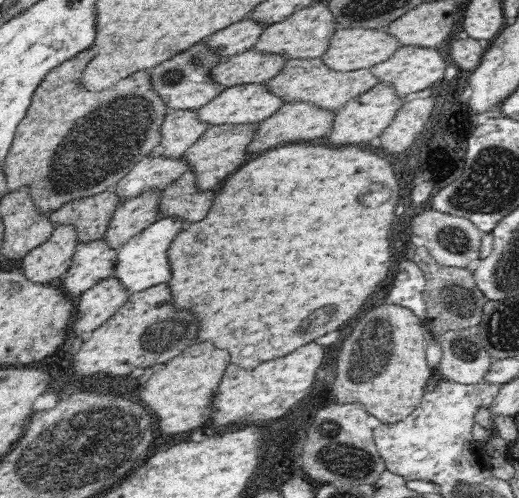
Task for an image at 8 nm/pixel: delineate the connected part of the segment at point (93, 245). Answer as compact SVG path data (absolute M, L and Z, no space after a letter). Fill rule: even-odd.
M106 237L80 242L70 269L64 275L64 286L78 297L101 279L115 273L118 248Z

